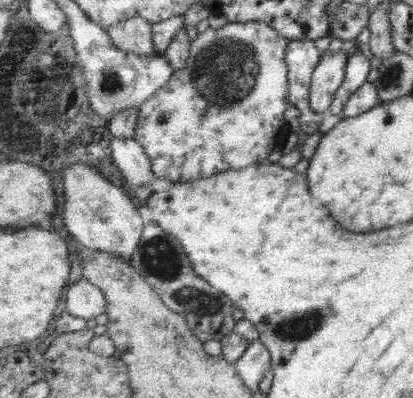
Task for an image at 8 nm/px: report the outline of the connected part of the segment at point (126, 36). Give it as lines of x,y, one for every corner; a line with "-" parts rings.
133,17
114,24
106,31
117,48
148,57
161,54
152,39
152,26
152,22
144,18

